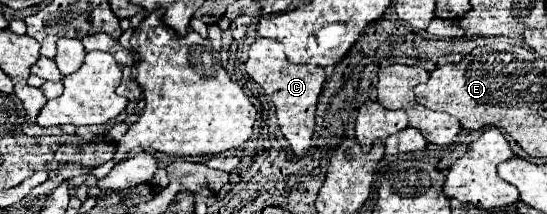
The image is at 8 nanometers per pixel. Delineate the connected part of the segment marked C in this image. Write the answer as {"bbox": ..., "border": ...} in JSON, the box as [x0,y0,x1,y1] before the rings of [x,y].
{"bbox":[245,38,325,158],"border":[[[257,38],[249,48],[249,60],[245,64],[247,74],[261,84],[261,88],[271,96],[279,120],[279,128],[289,142],[289,148],[295,156],[303,158],[309,150],[309,142],[315,126],[315,108],[317,98],[321,94],[321,86],[325,82],[325,70],[313,64],[291,64],[285,58],[283,46],[275,40]]]}

